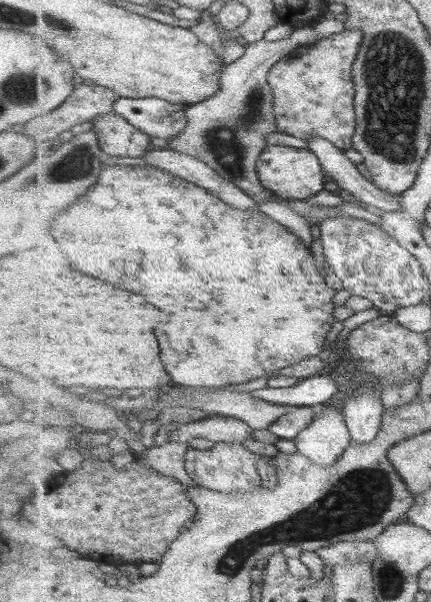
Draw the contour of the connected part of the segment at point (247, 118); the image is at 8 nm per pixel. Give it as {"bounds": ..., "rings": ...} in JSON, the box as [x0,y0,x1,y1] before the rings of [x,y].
{"bounds":[167,25,344,225],"rings":[[[311,25],[304,27],[297,27],[294,29],[292,34],[283,40],[276,41],[266,41],[262,39],[261,41],[248,44],[246,47],[246,54],[227,65],[223,73],[221,73],[221,87],[220,90],[205,101],[198,103],[197,105],[192,105],[186,108],[185,115],[187,116],[187,125],[177,134],[167,141],[169,147],[173,148],[175,151],[185,153],[187,155],[193,156],[198,160],[203,160],[209,167],[218,171],[225,179],[232,181],[237,187],[245,190],[251,195],[257,202],[263,201],[277,201],[277,202],[287,202],[288,206],[293,209],[296,213],[303,216],[308,225],[321,225],[325,218],[337,216],[344,216],[343,212],[341,215],[331,208],[331,206],[320,206],[311,205],[304,200],[288,199],[277,200],[274,196],[271,196],[269,192],[265,192],[266,187],[262,184],[258,174],[258,161],[260,160],[261,154],[266,149],[267,137],[271,133],[278,131],[278,119],[274,110],[274,99],[275,92],[273,86],[269,83],[269,73],[275,67],[278,61],[281,61],[286,55],[289,55],[292,51],[295,51],[299,46],[312,46],[316,44],[319,40],[317,35]]]}

